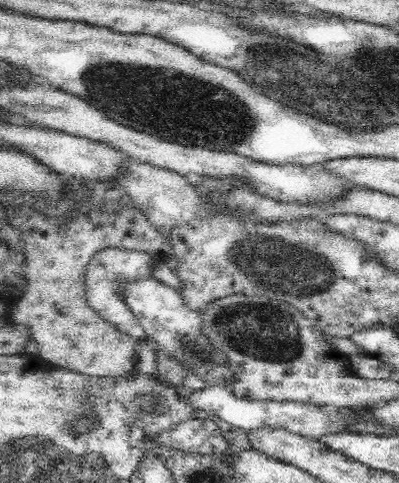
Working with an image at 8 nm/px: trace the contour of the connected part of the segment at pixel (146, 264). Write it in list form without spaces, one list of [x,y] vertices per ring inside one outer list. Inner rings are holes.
[[[108,248],[108,250],[97,252],[86,268],[86,282],[84,283],[86,301],[102,320],[105,320],[114,330],[134,338],[136,343],[144,342],[148,336],[136,315],[126,305],[124,290],[126,290],[126,284],[130,284],[130,282],[155,279],[152,264],[158,258],[159,256],[154,253]]]

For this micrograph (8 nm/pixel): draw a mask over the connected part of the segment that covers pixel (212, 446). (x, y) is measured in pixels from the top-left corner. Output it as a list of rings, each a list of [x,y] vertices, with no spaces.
[[[193,419],[180,424],[177,430],[157,437],[157,443],[180,449],[184,452],[200,453],[202,455],[223,455],[227,443],[220,429],[208,420]]]

